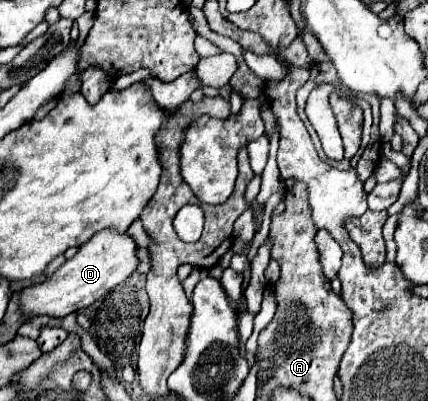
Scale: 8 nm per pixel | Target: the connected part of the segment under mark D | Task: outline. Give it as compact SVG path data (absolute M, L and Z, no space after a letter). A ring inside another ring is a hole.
M105 228L97 232L87 244L83 244L75 254L75 258L67 260L57 270L57 274L47 278L43 284L25 288L21 292L21 310L27 318L35 318L43 314L63 318L99 300L105 292L109 292L119 282L129 278L137 270L137 266L139 266L139 256L137 256L135 238L127 230L121 232L121 230Z

